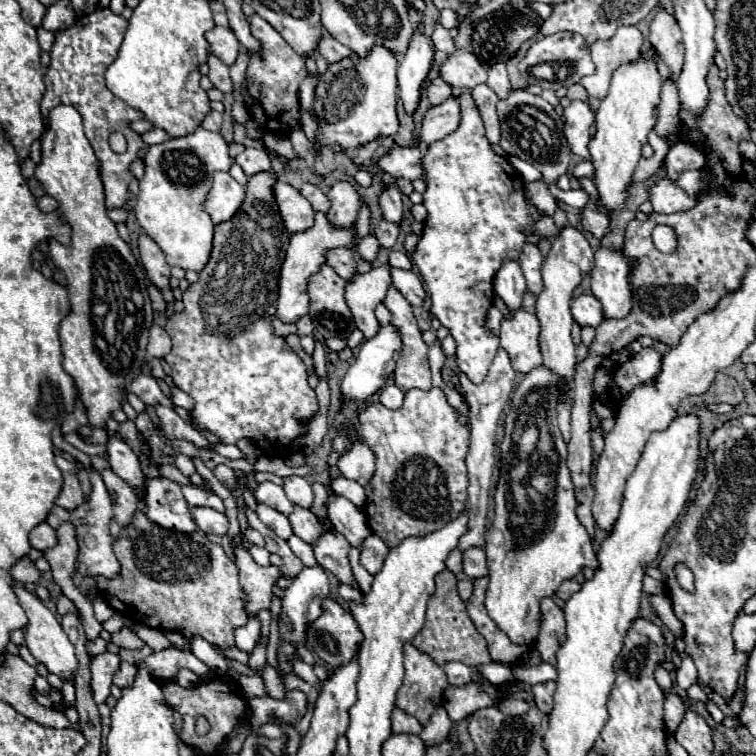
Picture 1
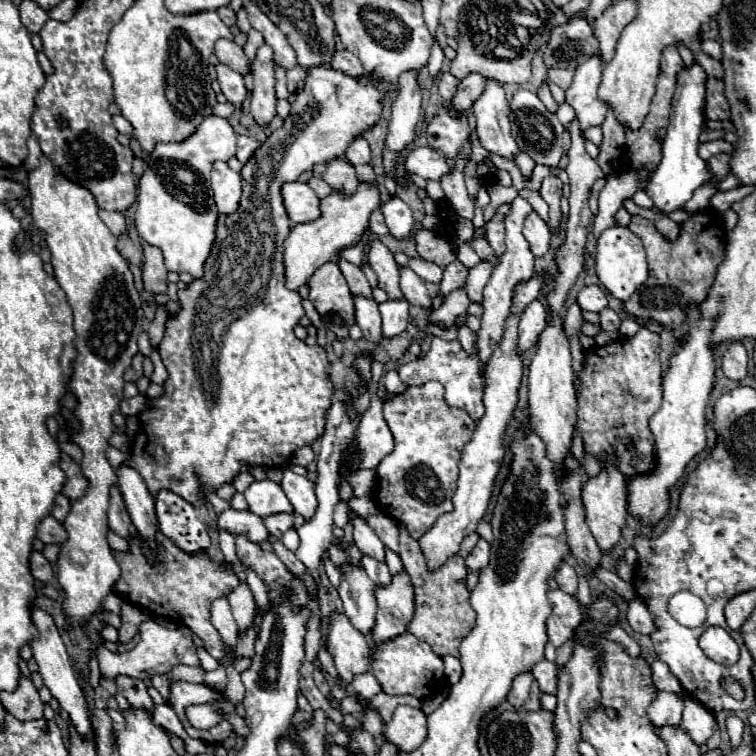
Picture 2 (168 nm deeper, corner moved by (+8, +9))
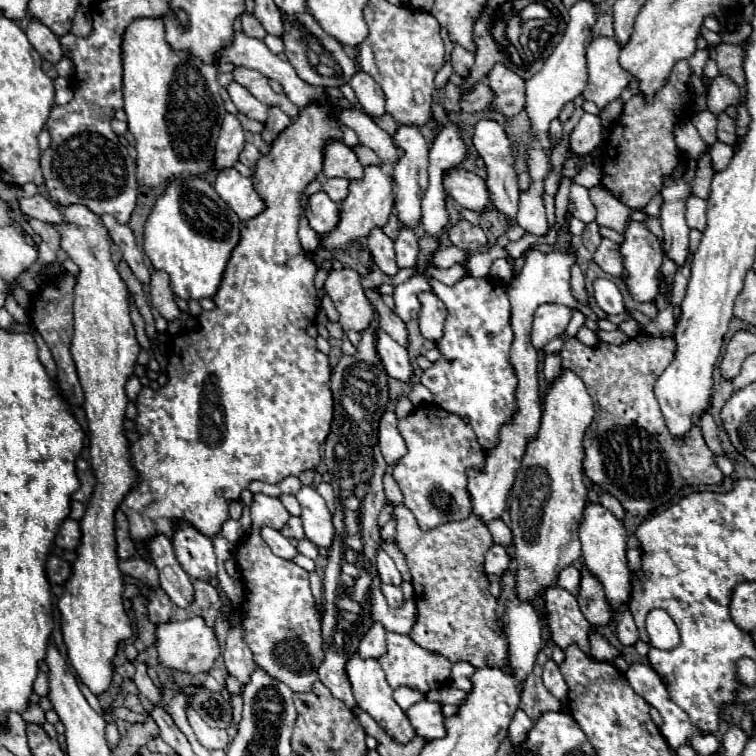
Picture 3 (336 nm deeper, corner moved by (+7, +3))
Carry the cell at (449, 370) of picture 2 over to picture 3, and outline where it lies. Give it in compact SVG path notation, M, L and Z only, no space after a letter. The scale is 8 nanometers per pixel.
M464 277L452 287L432 279L432 289L446 303L448 319L446 319L444 337L436 341L436 347L442 351L442 357L430 369L422 373L420 383L434 393L434 401L438 407L442 407L448 413L460 415L472 427L484 451L492 451L492 447L496 447L498 443L500 427L508 425L512 421L512 415L518 409L516 397L514 397L518 379L516 379L516 373L512 371L512 365L508 363L514 333L510 327L510 301L508 301L506 285L498 279L490 281L488 277L480 277L480 279Z

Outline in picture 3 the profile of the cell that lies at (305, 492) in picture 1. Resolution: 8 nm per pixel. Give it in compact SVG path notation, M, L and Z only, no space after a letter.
M302 487L296 493L300 505L302 505L302 521L304 521L304 533L306 539L316 547L330 549L334 539L334 525L332 515L324 503L324 499L316 493L314 487Z

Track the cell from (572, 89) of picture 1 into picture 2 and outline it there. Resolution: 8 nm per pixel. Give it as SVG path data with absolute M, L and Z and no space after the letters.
M553 68L549 71L549 79L563 88L564 90L568 89L573 80L574 72L568 69L557 69Z

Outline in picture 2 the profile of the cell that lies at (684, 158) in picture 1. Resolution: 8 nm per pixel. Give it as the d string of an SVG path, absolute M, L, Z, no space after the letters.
M705 141L699 145L699 157L703 157L705 161L709 157L713 157L715 153L721 153L721 151L733 151L733 145L727 143L727 141Z

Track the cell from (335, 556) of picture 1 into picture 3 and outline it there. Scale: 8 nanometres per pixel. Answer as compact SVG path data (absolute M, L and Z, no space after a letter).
M374 623L370 631L364 635L364 639L360 641L358 653L362 659L380 659L384 651L386 651L386 631L380 623Z

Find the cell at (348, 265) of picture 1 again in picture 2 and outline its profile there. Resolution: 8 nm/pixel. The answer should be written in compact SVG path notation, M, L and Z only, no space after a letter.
M337 257L337 265L339 265L343 277L347 279L349 289L351 289L353 293L357 293L357 295L365 295L365 297L371 299L371 287L369 287L369 283L367 283L363 271L361 271L357 265L345 261L343 257Z

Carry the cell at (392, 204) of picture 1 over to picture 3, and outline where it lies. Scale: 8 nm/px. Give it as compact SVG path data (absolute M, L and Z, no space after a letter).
M402 227L398 239L394 241L396 247L396 263L400 269L414 267L416 265L416 255L418 255L418 235L412 229Z

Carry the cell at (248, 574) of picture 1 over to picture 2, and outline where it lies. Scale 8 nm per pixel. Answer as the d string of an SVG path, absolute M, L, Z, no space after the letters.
M241 581L229 595L227 595L227 601L231 605L231 611L233 611L233 617L239 625L239 631L247 629L251 623L253 623L253 617L255 617L255 601L253 601L253 595L251 595L251 589L245 581Z

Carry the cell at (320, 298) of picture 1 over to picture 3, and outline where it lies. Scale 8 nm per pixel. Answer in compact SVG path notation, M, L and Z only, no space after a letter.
M354 269L332 271L324 283L330 299L340 313L340 325L344 331L352 329L362 333L372 321L372 305L364 295L362 277Z

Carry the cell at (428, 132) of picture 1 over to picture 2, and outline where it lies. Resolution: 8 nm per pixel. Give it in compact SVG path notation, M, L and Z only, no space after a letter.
M467 75L465 79L459 81L459 89L455 91L455 97L447 103L447 109L455 109L455 111L469 111L471 105L477 101L477 97L481 95L485 87L485 77L483 75Z

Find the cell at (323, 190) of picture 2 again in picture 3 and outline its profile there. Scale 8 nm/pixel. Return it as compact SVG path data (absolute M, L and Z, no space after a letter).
M334 177L334 179L328 179L322 189L324 189L324 193L328 193L328 197L332 201L342 201L344 195L348 195L348 185L350 185L350 179Z

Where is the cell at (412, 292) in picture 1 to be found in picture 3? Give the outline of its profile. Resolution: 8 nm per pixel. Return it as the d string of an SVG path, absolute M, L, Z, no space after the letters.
M420 293L420 331L426 339L434 341L444 335L444 319L448 315L444 303L434 293Z

